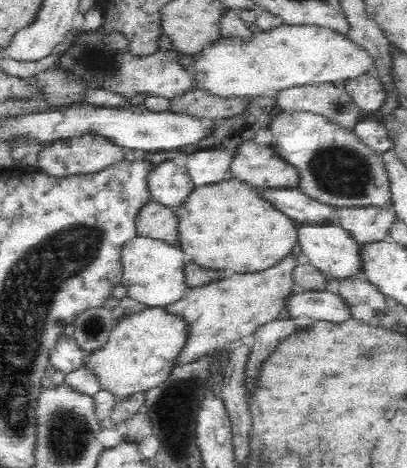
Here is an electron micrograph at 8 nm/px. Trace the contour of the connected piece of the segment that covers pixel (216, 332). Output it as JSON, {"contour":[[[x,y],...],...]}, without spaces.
{"contour":[[[287,254],[277,265],[273,265],[265,271],[255,273],[234,273],[228,278],[221,278],[214,283],[202,287],[188,288],[186,294],[175,303],[167,305],[169,312],[184,317],[189,324],[189,339],[187,345],[181,351],[177,365],[185,365],[199,361],[212,352],[218,351],[241,337],[253,335],[263,324],[282,316],[289,305],[289,297],[293,295],[294,281],[293,270],[297,267],[297,257]]]}

